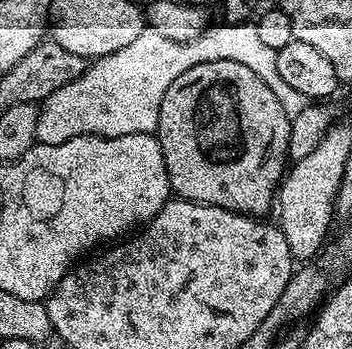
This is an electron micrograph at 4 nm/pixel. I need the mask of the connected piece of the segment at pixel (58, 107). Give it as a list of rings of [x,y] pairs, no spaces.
[[[210,24],[204,33],[190,41],[167,39],[159,31],[146,28],[133,43],[123,50],[98,57],[86,68],[79,79],[59,87],[43,102],[37,118],[37,141],[46,145],[67,143],[76,137],[118,137],[136,133],[156,134],[159,109],[163,107],[163,95],[167,87],[191,67],[199,63],[234,61],[251,67],[283,106],[283,111],[292,119],[299,116],[311,104],[310,98],[299,95],[279,75],[277,50],[267,47],[259,36],[256,24]]]

